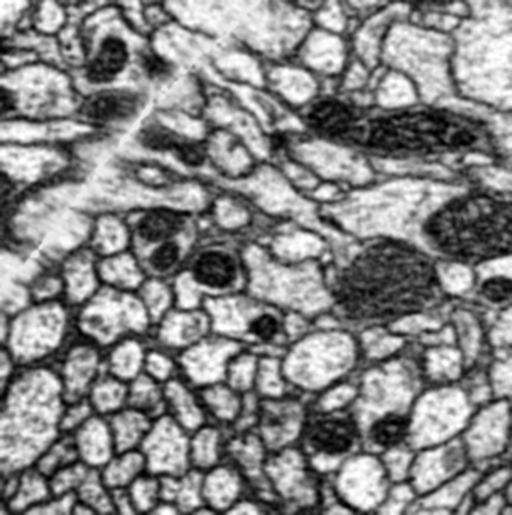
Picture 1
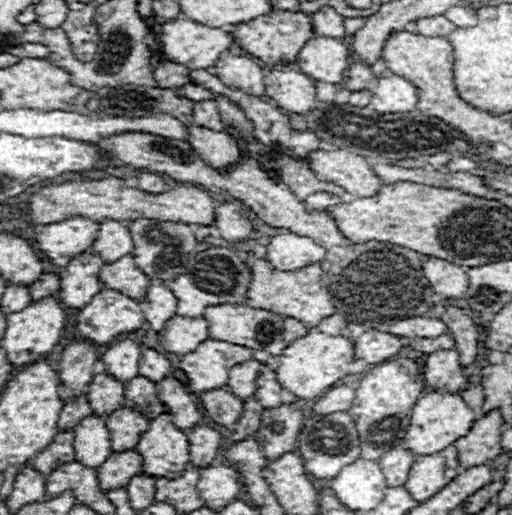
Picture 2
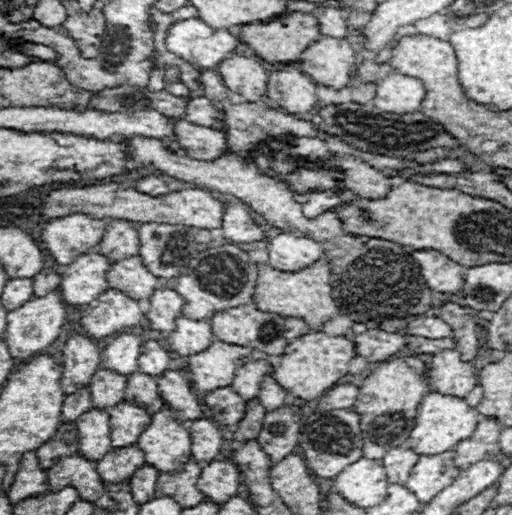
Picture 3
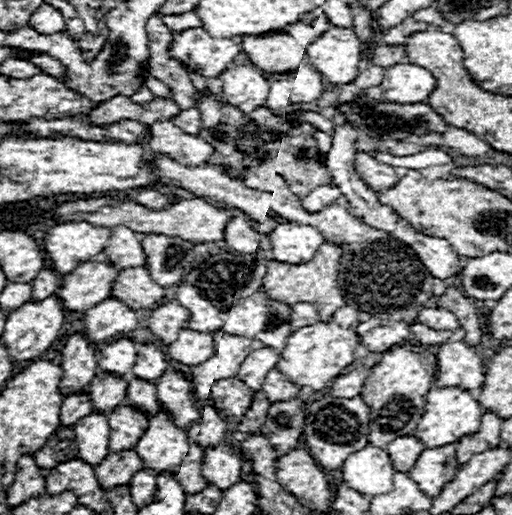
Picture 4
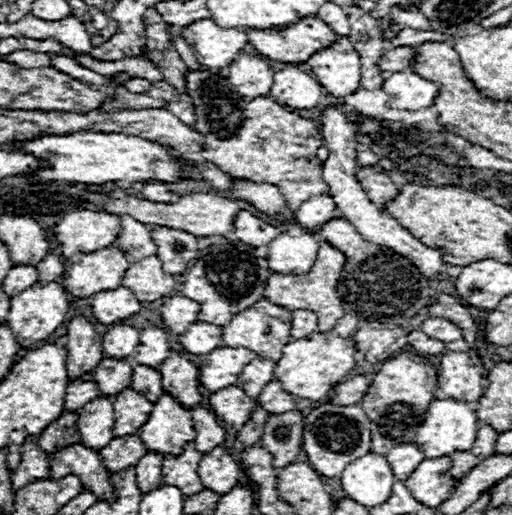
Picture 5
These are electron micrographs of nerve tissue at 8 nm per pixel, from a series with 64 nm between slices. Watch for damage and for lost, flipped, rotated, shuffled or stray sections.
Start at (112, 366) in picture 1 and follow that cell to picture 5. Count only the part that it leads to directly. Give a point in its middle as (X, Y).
(120, 341)

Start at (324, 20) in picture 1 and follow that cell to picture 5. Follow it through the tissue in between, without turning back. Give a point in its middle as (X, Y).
(331, 13)

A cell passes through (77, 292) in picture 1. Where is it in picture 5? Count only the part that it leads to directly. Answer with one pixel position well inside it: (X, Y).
(103, 270)

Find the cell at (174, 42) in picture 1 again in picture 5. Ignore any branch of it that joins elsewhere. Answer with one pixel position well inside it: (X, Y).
(217, 47)

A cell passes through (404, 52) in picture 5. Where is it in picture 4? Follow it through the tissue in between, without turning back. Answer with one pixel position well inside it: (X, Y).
(387, 56)

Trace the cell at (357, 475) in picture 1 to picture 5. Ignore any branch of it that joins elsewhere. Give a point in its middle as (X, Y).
(369, 481)

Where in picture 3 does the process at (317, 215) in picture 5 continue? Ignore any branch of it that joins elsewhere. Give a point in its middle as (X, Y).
(322, 202)

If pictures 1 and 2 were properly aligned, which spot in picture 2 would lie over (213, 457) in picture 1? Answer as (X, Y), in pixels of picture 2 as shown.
(209, 462)

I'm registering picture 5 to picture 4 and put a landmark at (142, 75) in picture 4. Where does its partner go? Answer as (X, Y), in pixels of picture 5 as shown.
(145, 66)

